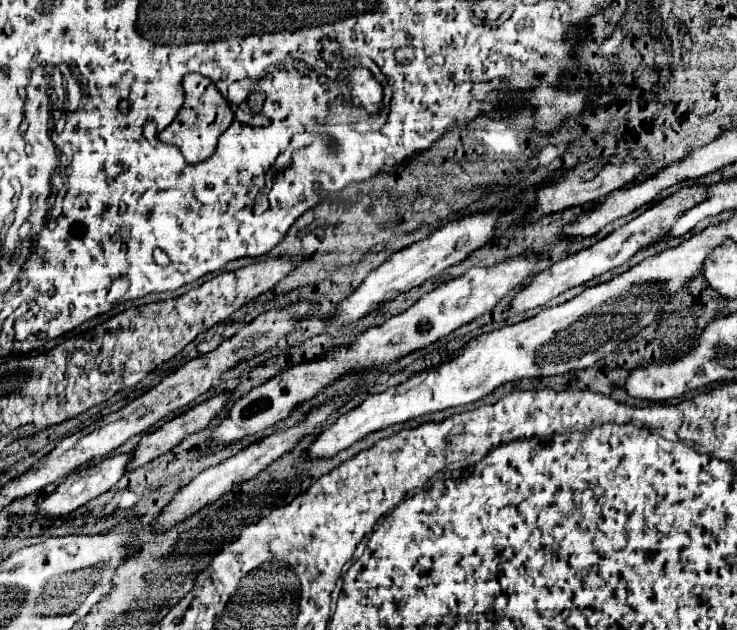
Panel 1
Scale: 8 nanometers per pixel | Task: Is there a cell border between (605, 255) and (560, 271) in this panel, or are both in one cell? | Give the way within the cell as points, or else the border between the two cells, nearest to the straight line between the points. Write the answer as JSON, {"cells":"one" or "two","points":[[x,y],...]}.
{"cells":"one","points":[[583,265]]}

